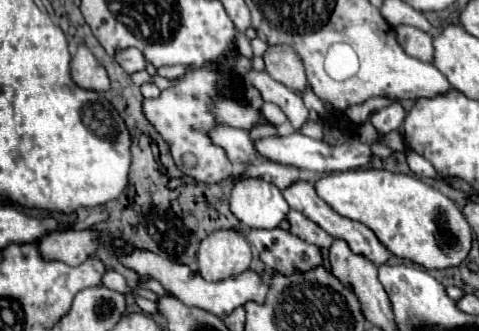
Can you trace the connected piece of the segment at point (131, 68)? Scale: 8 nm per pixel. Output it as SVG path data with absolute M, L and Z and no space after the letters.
M131 47L131 49L125 49L125 51L119 51L119 53L115 55L115 59L117 59L117 63L119 63L127 73L143 71L145 65L147 65L143 53L141 53L139 49L133 49L133 47Z

